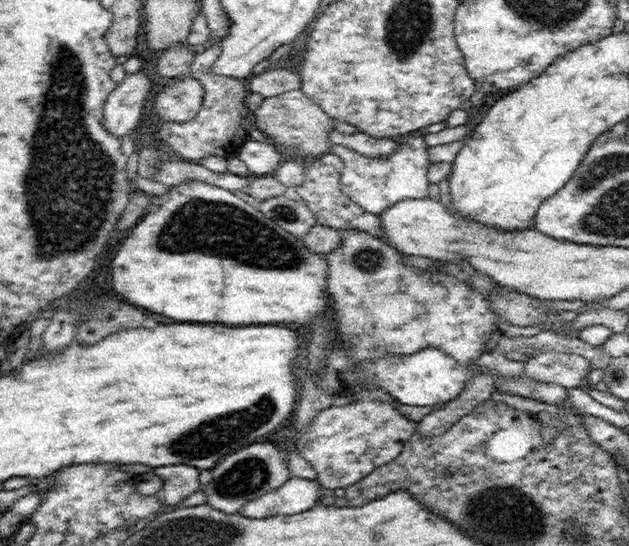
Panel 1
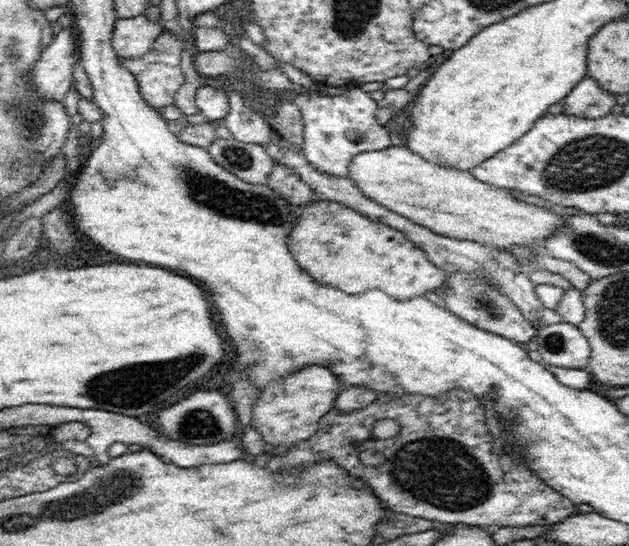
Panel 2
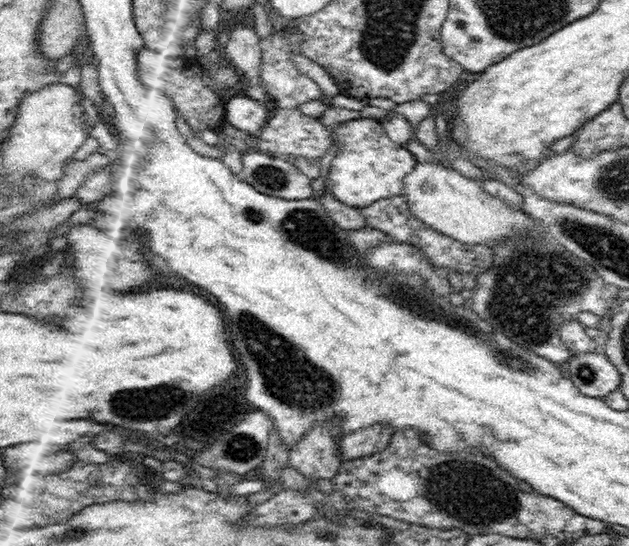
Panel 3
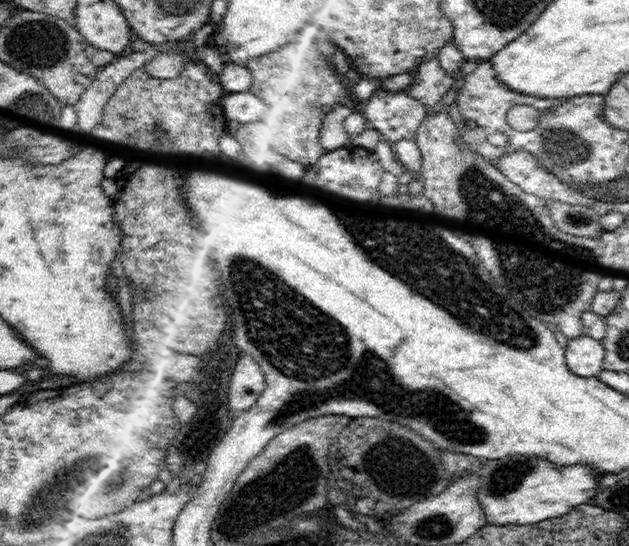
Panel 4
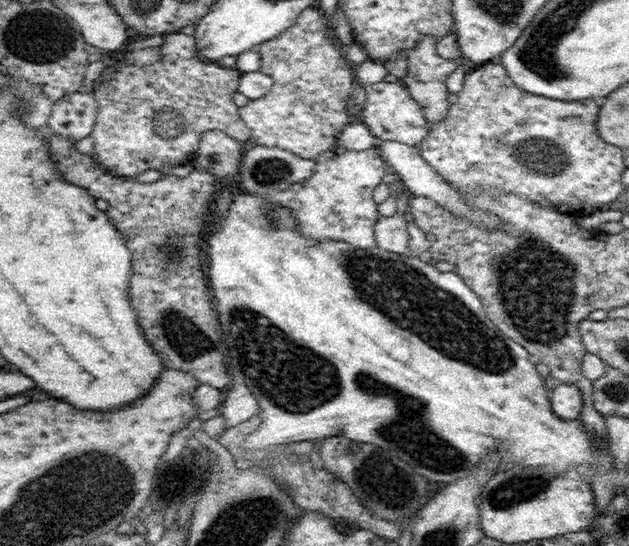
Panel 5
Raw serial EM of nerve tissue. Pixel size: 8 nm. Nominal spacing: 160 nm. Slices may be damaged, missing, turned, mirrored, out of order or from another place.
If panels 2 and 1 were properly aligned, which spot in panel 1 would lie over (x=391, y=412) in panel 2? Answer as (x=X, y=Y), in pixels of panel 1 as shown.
(x=453, y=456)

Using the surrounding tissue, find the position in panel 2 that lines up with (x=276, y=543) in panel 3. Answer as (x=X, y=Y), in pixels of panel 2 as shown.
(x=244, y=522)

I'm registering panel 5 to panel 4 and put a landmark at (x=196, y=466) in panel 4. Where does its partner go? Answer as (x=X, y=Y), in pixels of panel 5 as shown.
(x=182, y=490)

